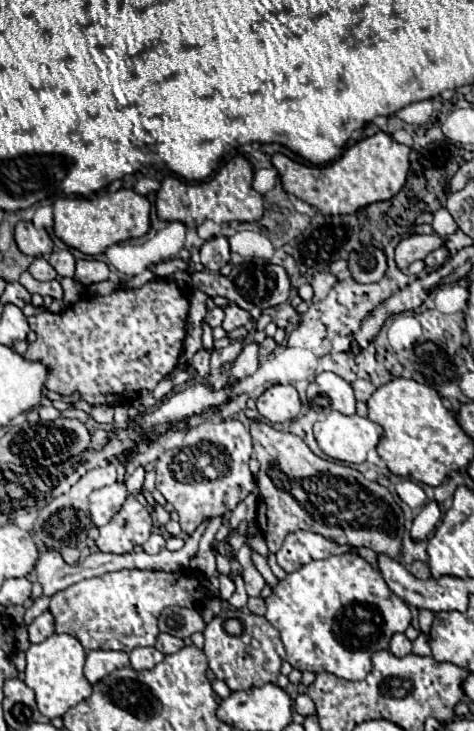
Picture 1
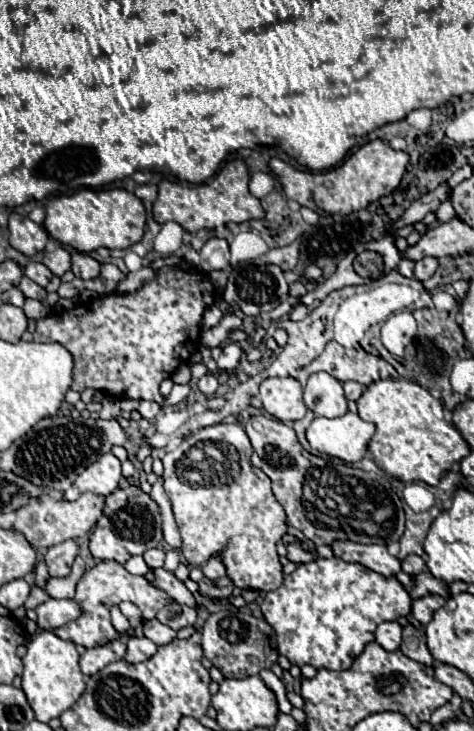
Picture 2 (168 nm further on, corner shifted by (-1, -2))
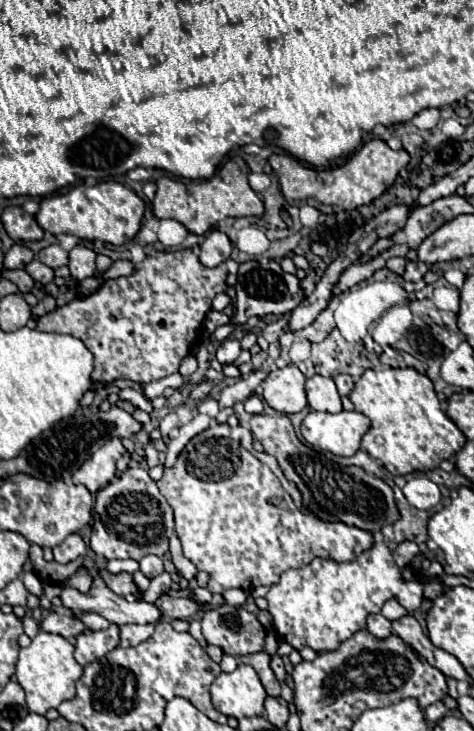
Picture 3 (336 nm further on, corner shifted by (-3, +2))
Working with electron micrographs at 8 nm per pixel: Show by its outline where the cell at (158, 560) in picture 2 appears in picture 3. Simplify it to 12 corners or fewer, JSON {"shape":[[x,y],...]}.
{"shape":[[144,556],[140,572],[148,578],[156,578],[164,572],[162,558]]}

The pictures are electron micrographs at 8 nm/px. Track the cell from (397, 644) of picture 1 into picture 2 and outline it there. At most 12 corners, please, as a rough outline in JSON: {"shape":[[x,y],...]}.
{"shape":[[382,622],[376,642],[388,652],[400,650],[402,626]]}

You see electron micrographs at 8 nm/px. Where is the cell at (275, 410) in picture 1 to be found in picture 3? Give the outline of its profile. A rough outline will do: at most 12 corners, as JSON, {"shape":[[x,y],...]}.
{"shape":[[288,364],[262,382],[264,400],[282,414],[308,404],[306,376]]}

